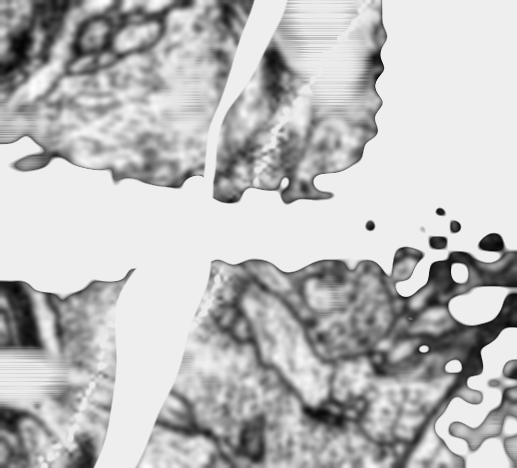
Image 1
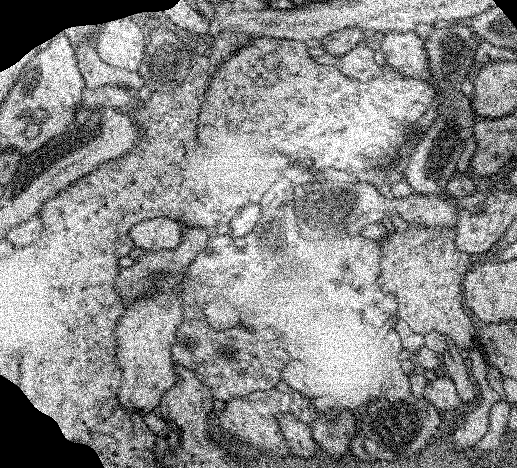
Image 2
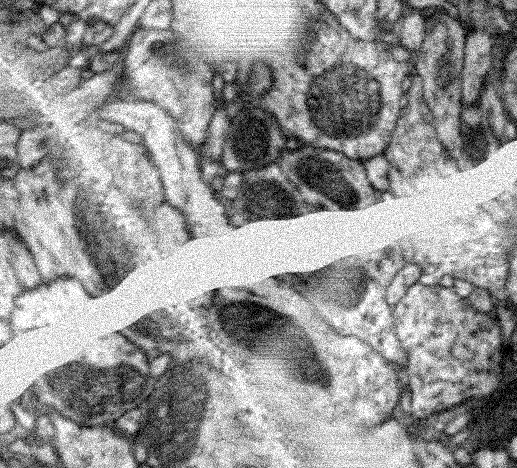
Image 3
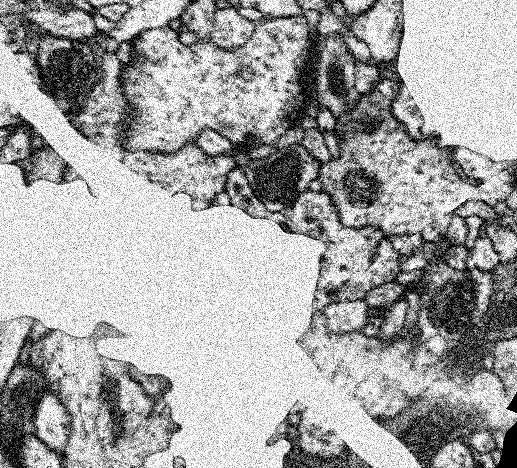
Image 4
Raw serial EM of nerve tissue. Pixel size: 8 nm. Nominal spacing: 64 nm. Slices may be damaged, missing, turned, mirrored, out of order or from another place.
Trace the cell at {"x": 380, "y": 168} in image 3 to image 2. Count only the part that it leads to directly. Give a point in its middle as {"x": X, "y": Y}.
{"x": 400, "y": 423}

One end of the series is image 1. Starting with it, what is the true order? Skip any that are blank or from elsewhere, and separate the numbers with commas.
1, 2, 4, 3

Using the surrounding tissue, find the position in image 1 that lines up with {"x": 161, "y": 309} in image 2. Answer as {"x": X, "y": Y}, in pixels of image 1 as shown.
{"x": 284, "y": 331}

